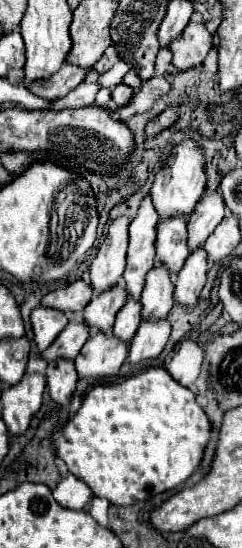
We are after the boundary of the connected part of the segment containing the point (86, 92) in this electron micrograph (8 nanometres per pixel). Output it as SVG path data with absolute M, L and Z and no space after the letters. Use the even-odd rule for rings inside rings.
M97 81L93 83L81 83L77 89L73 89L69 93L69 97L63 97L63 99L57 99L53 109L69 109L69 107L83 107L83 105L93 105L95 101L95 95L99 93L101 85Z

